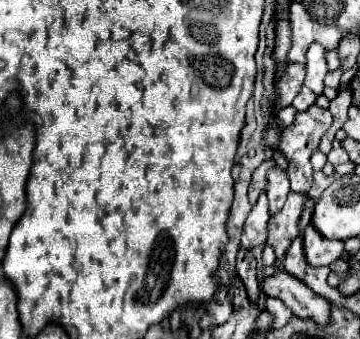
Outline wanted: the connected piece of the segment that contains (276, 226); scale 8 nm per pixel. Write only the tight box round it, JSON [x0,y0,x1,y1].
[268,192,308,258]

